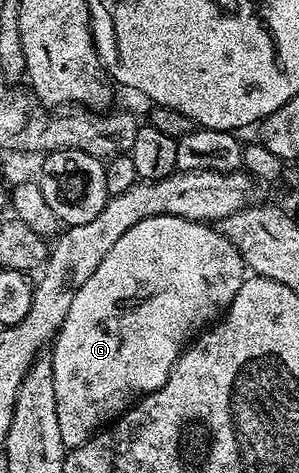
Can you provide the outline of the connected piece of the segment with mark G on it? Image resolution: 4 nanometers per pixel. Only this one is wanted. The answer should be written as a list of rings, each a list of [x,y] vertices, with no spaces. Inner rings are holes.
[[[155,216],[130,226],[130,230],[126,230],[126,234],[122,234],[122,238],[114,242],[114,247],[108,251],[106,258],[102,258],[98,270],[94,270],[94,274],[90,274],[90,278],[86,278],[86,282],[82,282],[82,286],[74,294],[74,302],[70,302],[70,314],[66,314],[66,322],[62,322],[60,331],[57,332],[50,348],[54,366],[54,398],[58,398],[58,430],[62,433],[65,449],[71,450],[82,446],[91,436],[96,435],[105,426],[111,425],[141,396],[157,392],[168,381],[170,370],[176,365],[176,359],[182,355],[185,348],[189,347],[193,337],[205,331],[217,317],[228,311],[244,279],[246,279],[244,259],[240,257],[236,247],[211,223],[177,216]]]

